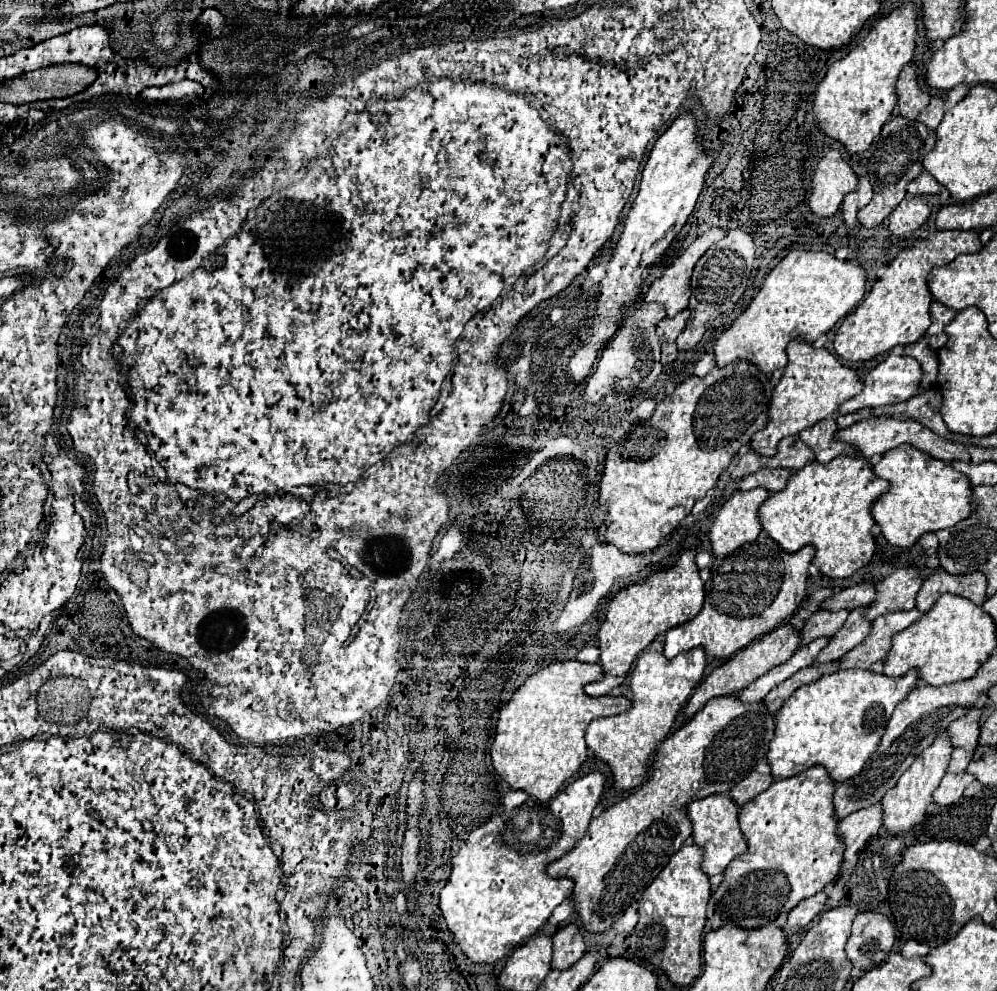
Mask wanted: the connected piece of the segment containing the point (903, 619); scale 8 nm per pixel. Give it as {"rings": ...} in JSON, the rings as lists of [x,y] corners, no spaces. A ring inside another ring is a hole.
{"rings":[[[911,609],[911,611],[897,611],[897,613],[889,613],[889,615],[881,615],[873,621],[873,629],[871,635],[857,647],[853,647],[841,661],[841,669],[851,669],[851,667],[859,667],[859,669],[869,669],[875,661],[885,659],[889,649],[891,649],[891,641],[893,635],[911,627],[915,621],[919,621],[923,617],[923,613],[919,609]]]}

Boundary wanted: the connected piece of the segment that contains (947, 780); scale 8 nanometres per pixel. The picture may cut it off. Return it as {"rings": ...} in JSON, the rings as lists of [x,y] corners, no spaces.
{"rings":[[[945,773],[945,777],[941,779],[939,787],[933,793],[933,801],[939,805],[953,805],[955,801],[959,801],[959,797],[963,795],[965,787],[971,785],[975,781],[975,777],[971,773]]]}

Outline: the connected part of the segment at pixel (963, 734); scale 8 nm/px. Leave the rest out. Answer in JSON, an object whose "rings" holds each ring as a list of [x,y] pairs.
{"rings":[[[973,711],[949,725],[949,739],[955,749],[965,749],[967,753],[973,753],[977,749],[977,737],[979,737],[979,717],[981,711]]]}

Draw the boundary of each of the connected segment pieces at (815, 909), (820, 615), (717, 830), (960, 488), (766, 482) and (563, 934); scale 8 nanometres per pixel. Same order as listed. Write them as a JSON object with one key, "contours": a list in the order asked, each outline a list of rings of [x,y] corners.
{"contours":[[[[823,891],[811,899],[799,901],[799,905],[787,917],[787,927],[791,927],[791,925],[807,927],[825,909],[825,903],[827,903],[827,893],[823,893]]],[[[819,609],[813,617],[807,619],[805,627],[801,629],[801,641],[803,641],[803,645],[807,645],[809,641],[813,641],[817,637],[823,637],[823,635],[827,635],[827,637],[835,635],[845,625],[847,617],[849,617],[847,609],[841,609],[841,611]]],[[[727,793],[709,795],[705,799],[697,799],[689,805],[689,817],[693,821],[693,841],[705,849],[703,871],[711,877],[723,873],[725,867],[739,855],[747,851],[747,841],[739,829],[739,807]]],[[[901,445],[883,455],[875,465],[875,473],[891,483],[889,493],[873,505],[873,519],[879,523],[883,537],[897,547],[911,547],[925,533],[947,529],[967,519],[977,505],[973,505],[973,485],[969,477],[955,471],[947,463],[915,449],[913,445]]],[[[759,469],[755,473],[751,473],[749,477],[745,477],[743,481],[739,481],[739,489],[753,489],[753,487],[765,487],[769,491],[781,491],[785,489],[789,477],[793,475],[793,469]]],[[[577,923],[563,925],[553,935],[553,969],[565,969],[581,959],[585,953],[585,941]]]]}

